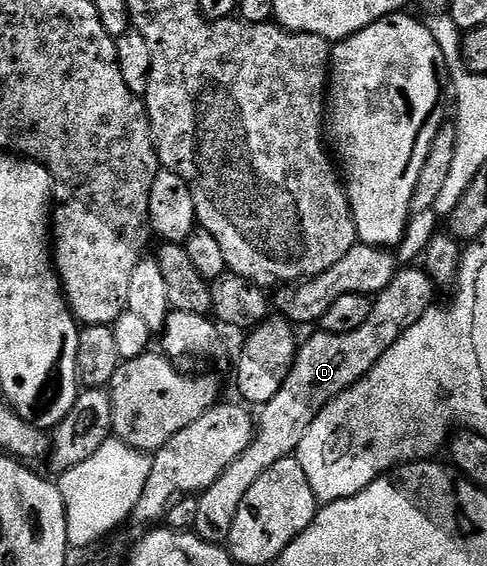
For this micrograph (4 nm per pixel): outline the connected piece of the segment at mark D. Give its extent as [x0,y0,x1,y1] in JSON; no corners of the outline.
[193,265,438,544]

